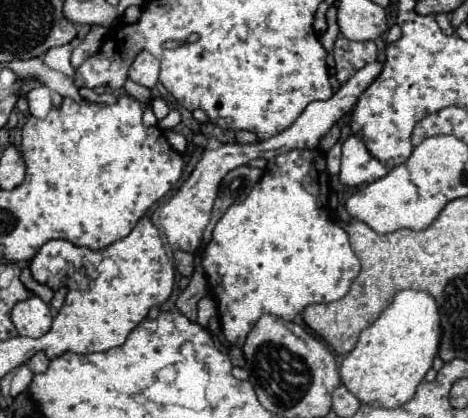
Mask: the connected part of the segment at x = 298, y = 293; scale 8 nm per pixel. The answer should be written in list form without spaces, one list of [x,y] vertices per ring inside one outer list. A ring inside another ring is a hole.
[[[292,150],[268,160],[262,180],[242,204],[234,204],[224,212],[210,244],[202,248],[202,266],[218,302],[224,336],[232,346],[244,346],[246,334],[264,312],[294,320],[310,304],[340,300],[360,272],[360,260],[350,248],[346,230],[328,216],[328,184],[324,172],[320,176],[316,162],[320,162],[316,150]]]

